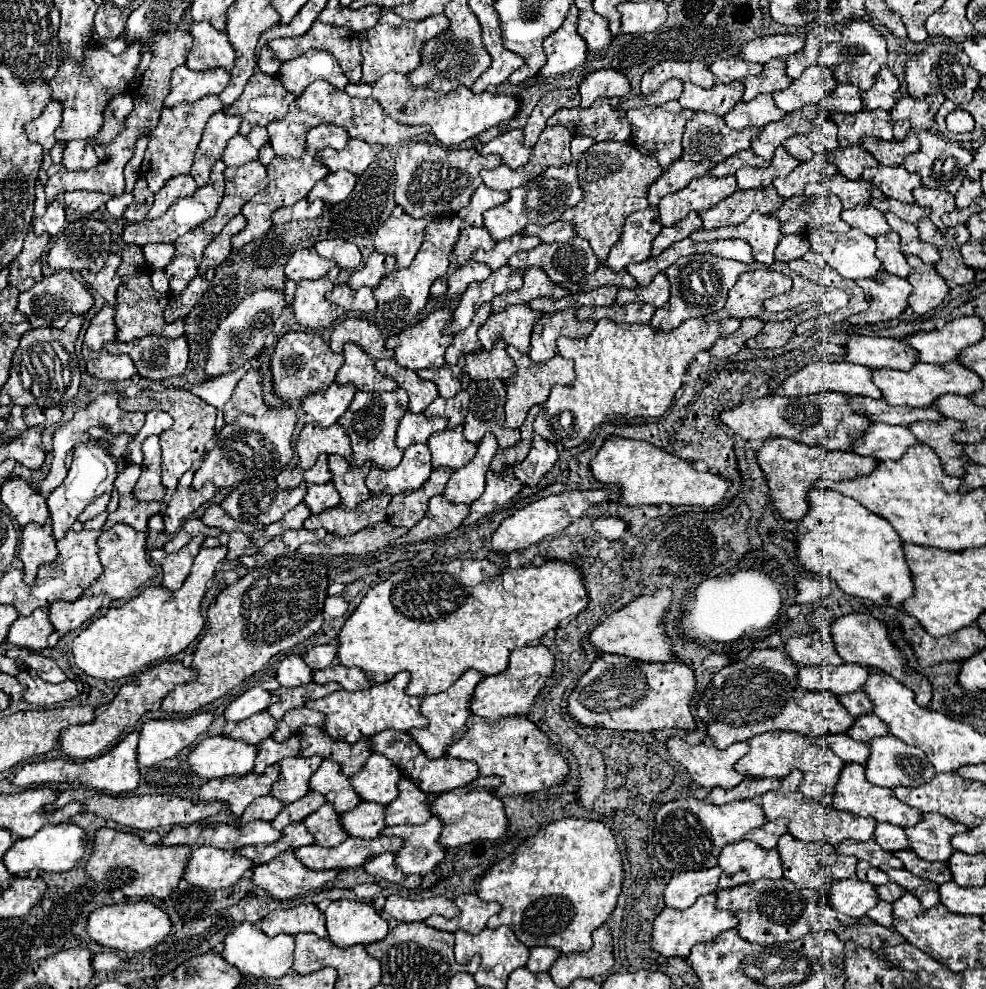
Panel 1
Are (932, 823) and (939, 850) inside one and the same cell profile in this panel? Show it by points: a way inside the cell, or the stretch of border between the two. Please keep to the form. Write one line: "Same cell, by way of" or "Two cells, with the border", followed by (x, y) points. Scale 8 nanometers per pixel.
Same cell, by way of (942, 840)

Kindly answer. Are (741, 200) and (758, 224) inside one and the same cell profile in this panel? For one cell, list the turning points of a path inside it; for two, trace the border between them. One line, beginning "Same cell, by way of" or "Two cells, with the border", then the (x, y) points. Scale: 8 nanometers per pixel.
Two cells, with the border (703, 228), (710, 230), (738, 225), (738, 223), (743, 223), (752, 213), (755, 212), (763, 213), (766, 215), (773, 214)

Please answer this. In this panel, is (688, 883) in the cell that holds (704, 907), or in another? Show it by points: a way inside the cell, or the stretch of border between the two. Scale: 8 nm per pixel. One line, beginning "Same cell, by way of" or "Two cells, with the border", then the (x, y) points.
Two cells, with the border (666, 907), (679, 910), (688, 909), (688, 907), (691, 907), (696, 902), (698, 897), (717, 892)

